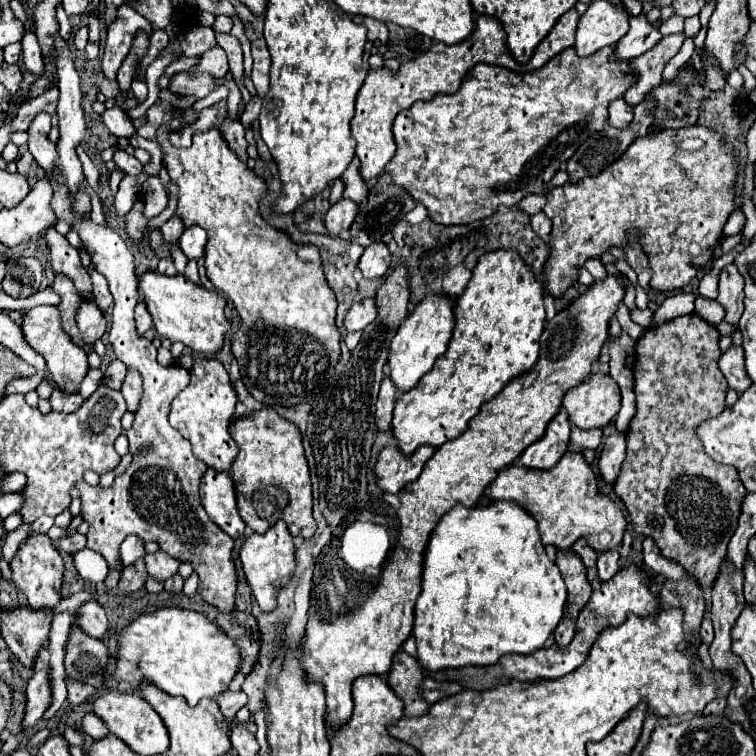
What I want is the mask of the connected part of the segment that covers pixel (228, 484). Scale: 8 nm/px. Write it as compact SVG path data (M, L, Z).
M212 468L206 470L200 484L202 506L208 516L232 538L244 536L244 520L240 518L236 506L236 490L232 486L232 478L228 472L216 472Z

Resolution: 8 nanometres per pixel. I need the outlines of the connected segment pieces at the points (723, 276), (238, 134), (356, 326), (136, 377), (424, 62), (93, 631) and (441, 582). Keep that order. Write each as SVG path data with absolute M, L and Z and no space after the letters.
M728 264L722 272L720 272L720 294L716 298L716 302L722 304L722 308L726 310L724 320L732 326L738 328L740 322L740 314L744 312L744 278L740 276L740 272L736 270L734 264Z
M226 118L224 126L222 126L222 134L224 134L230 150L232 150L242 162L246 162L246 160L248 160L248 152L246 152L248 142L244 140L244 126L240 124L240 120L234 120L234 122L232 122L230 118Z
M362 298L352 304L344 318L344 326L348 332L364 330L372 320L376 318L376 300L374 298Z
M128 368L128 374L126 374L126 380L122 384L122 394L124 394L124 400L128 404L128 412L136 412L138 406L140 406L140 398L144 394L142 390L142 378L136 370Z
M576 8L568 10L548 32L548 36L536 46L534 56L530 62L520 64L512 58L508 46L506 46L506 30L498 18L492 16L476 16L476 30L470 38L466 38L460 44L434 44L426 54L406 62L400 66L398 74L392 74L388 68L370 70L360 92L356 98L356 114L352 118L352 138L356 140L356 156L360 158L360 174L364 182L374 182L386 168L386 164L392 160L396 152L396 140L392 134L392 122L398 116L398 112L410 108L418 100L432 100L440 92L452 94L456 88L462 86L464 78L470 74L472 66L478 62L486 64L498 64L510 70L536 70L544 66L550 58L560 54L564 48L572 46L576 40L576 28L578 28L580 14Z
M90 600L78 608L78 624L92 638L102 638L108 630L106 612L96 600Z
M490 502L486 506L468 508L464 504L456 504L432 530L426 552L424 552L424 568L422 568L422 592L416 602L416 622L414 622L414 638L418 646L418 660L426 670L442 670L442 668L462 668L462 666L490 666L500 660L504 654L532 654L540 650L550 636L550 632L558 626L566 604L566 584L560 574L560 568L548 558L544 544L540 542L540 534L536 530L536 520L528 510L520 510L516 502Z

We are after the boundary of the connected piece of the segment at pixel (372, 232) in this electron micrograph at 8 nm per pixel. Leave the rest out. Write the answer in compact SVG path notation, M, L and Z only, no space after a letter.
M384 172L378 182L370 188L368 204L360 210L358 222L352 224L352 240L360 246L370 246L378 242L396 222L400 222L418 202L404 190L396 186L388 172Z

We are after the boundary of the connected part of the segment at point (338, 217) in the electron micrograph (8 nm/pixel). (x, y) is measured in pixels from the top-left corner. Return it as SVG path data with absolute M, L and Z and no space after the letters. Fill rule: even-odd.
M342 198L340 202L330 206L330 210L324 216L324 224L332 236L338 236L340 232L350 228L356 214L358 214L358 204L348 198Z

